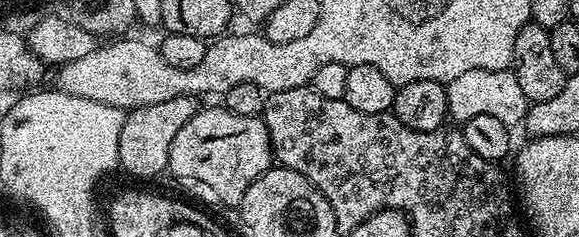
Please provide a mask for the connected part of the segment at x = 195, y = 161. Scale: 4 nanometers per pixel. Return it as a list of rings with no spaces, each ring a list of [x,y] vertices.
[[[224,105],[199,109],[183,129],[171,141],[171,153],[169,154],[168,174],[175,178],[190,183],[193,187],[202,187],[210,191],[219,202],[225,207],[240,208],[247,189],[254,183],[263,172],[274,166],[273,146],[271,137],[267,133],[267,125],[261,117],[243,117],[231,113]]]

